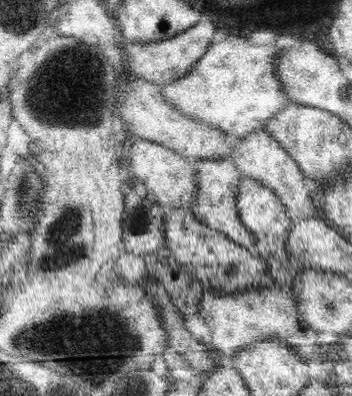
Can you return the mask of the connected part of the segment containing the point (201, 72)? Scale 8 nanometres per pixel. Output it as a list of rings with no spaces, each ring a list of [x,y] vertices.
[[[250,37],[250,39],[215,40],[204,57],[186,71],[184,77],[160,85],[159,91],[166,96],[166,102],[174,104],[180,112],[239,138],[264,128],[266,121],[293,101],[284,92],[284,84],[276,72],[276,57],[280,45],[272,45],[280,39],[272,37]]]

